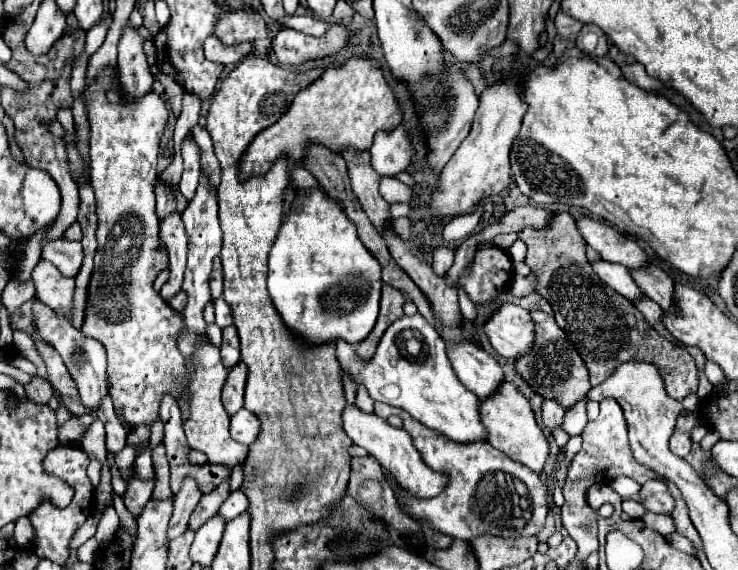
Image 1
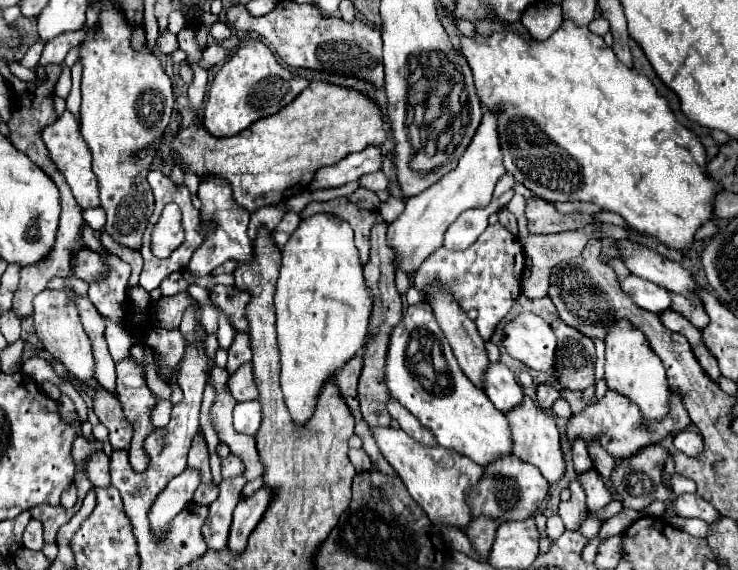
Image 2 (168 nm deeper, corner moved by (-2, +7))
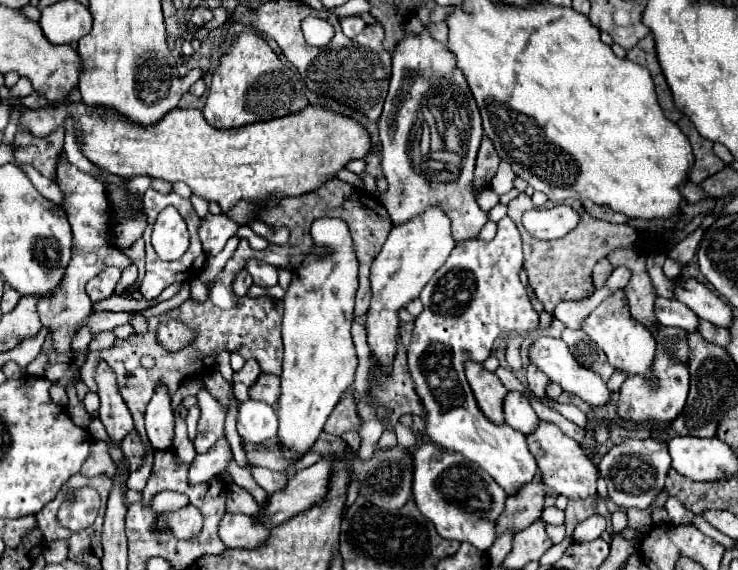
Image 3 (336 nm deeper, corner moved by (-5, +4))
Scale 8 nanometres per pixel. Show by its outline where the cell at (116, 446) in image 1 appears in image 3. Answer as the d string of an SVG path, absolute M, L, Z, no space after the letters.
M131 430L123 442L121 442L121 450L125 454L125 458L129 460L129 470L137 470L141 466L141 460L145 456L145 448L141 444L141 438L135 430Z

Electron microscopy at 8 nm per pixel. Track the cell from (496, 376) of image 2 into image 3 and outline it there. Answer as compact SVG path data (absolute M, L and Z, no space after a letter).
M507 392L503 400L503 412L505 422L523 434L529 434L539 422L529 398L521 392Z

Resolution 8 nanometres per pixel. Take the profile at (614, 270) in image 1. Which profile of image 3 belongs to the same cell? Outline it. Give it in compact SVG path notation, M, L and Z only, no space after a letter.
M667 298L655 300L655 318L663 326L677 326L687 332L697 330L699 324L699 318L693 314L691 308L687 308L683 302L667 300Z

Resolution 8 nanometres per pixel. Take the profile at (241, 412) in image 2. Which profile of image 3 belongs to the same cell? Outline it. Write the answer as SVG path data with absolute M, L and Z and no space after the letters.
M245 400L239 404L237 414L237 430L245 442L263 442L277 434L277 412L273 406Z

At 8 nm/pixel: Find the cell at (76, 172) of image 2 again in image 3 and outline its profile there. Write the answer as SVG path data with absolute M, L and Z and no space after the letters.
M59 154L56 173L56 183L65 194L63 210L67 212L67 218L73 230L73 256L63 276L63 284L55 288L55 296L47 296L47 300L37 302L37 312L39 312L43 328L51 332L51 344L55 352L67 354L69 358L73 358L71 342L91 314L91 298L85 292L85 284L95 274L99 274L105 266L115 266L123 270L125 266L131 264L131 260L125 254L121 254L121 250L115 248L115 244L111 244L111 224L109 224L111 210L105 196L105 184L101 186L101 182L95 180L91 174L81 172L73 164L67 164L67 160L63 160L63 154Z

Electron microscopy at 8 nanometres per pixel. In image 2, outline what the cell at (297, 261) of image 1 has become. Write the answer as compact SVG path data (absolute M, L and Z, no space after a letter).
M336 215L302 219L282 249L280 279L276 285L276 329L282 355L280 385L286 407L296 425L310 421L324 383L344 367L366 343L372 311L364 285L352 227Z

